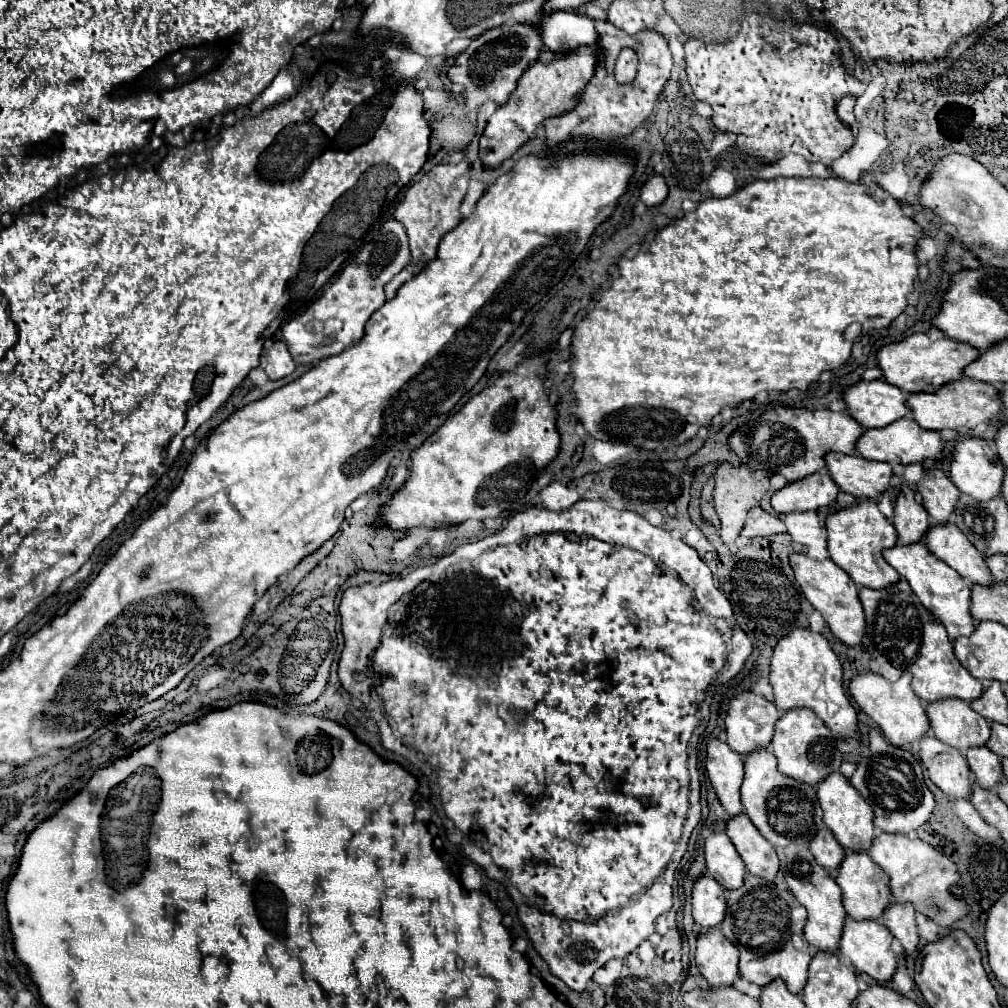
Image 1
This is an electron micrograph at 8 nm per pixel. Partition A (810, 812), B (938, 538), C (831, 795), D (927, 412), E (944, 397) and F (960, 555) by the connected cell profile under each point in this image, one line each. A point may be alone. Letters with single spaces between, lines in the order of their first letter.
A
B F
C
D E

